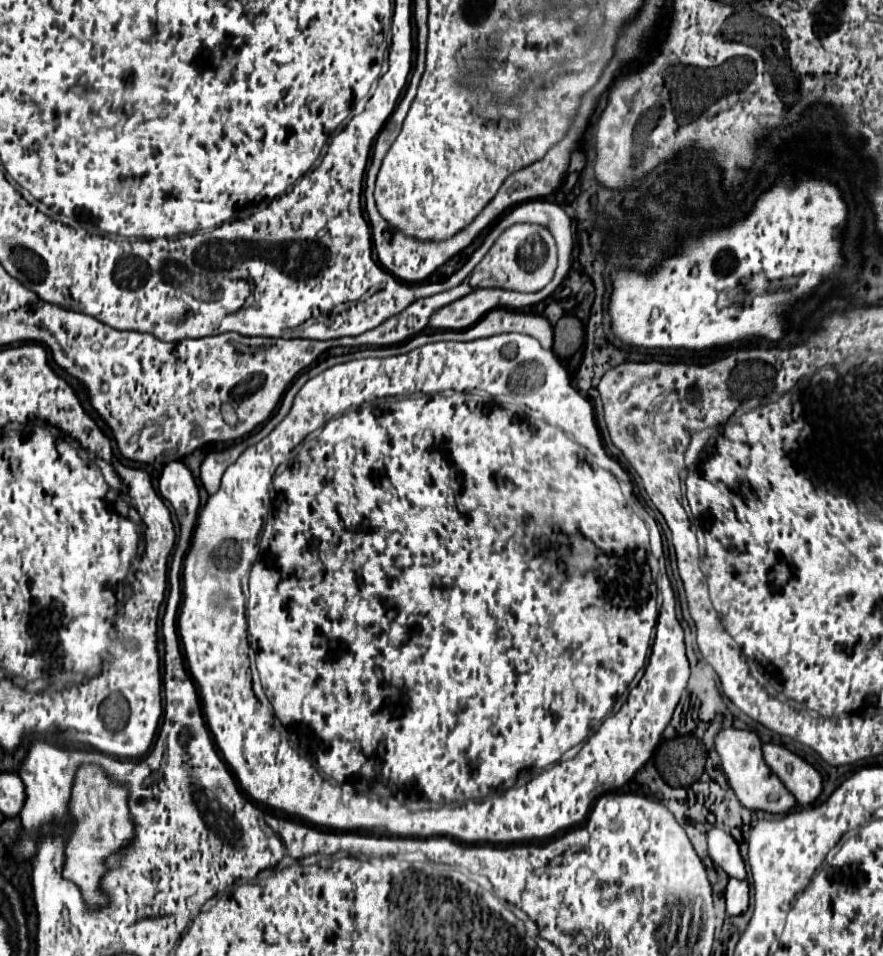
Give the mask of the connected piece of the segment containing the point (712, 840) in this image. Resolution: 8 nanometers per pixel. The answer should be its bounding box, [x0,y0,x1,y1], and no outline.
[708,826,746,880]

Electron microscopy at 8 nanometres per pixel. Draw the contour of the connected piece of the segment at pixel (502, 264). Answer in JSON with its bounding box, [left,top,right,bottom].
[478,224,556,292]

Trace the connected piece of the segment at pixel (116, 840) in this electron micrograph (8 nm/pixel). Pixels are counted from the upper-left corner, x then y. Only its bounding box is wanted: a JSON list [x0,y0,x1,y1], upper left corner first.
[64,766,132,906]

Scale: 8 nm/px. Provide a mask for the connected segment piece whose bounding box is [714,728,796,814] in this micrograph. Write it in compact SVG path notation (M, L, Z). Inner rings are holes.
M720 728L714 736L714 750L720 756L720 764L724 770L726 780L730 780L730 788L738 796L738 800L746 808L760 808L772 814L788 812L794 806L792 794L788 794L786 786L776 778L776 774L766 766L762 758L762 742L756 732L750 730L736 730L736 728Z

